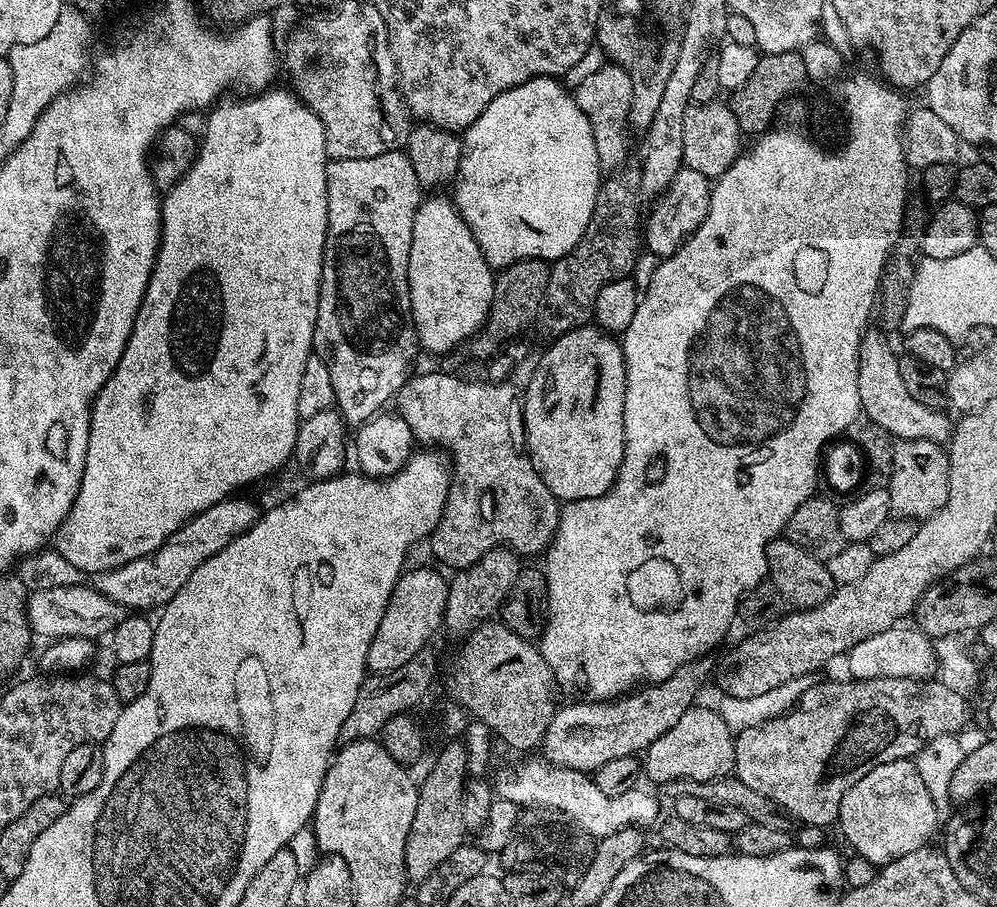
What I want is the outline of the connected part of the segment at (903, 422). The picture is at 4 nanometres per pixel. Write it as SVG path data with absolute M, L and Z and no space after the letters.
M869 330L860 339L858 362L858 398L860 410L873 424L886 430L896 440L935 440L944 442L952 435L953 421L948 421L947 411L922 406L906 390L902 374L898 374L898 352L888 345L889 337L880 330Z

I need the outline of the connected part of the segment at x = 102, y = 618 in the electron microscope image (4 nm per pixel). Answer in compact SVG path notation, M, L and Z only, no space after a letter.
M88 584L54 587L51 590L31 592L25 608L27 610L28 624L31 626L33 633L37 637L46 637L46 640L64 639L66 637L86 637L91 640L98 640L98 637L112 633L126 616L126 610L120 604L106 598L105 595L98 593L98 591L94 591L91 585Z

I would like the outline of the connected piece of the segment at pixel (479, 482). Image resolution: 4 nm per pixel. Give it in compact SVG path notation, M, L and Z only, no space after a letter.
M441 370L424 372L421 376L416 374L409 378L398 393L398 401L400 400L398 414L406 422L406 426L410 426L413 437L419 443L420 440L424 443L421 445L439 446L450 457L448 500L444 503L442 518L430 537L432 552L437 560L435 563L445 569L452 568L451 570L467 568L469 560L474 560L476 556L480 556L484 548L488 548L488 544L492 542L490 530L484 536L484 532L480 530L484 522L482 516L476 514L476 508L478 508L478 496L480 494L486 496L492 486L496 486L502 518L506 514L504 520L506 520L506 534L510 532L510 542L526 552L533 551L534 555L539 557L552 543L552 536L560 521L561 505L555 494L549 492L548 487L544 485L544 480L526 447L521 389L506 384L507 382L483 384L480 380L459 380L459 378L459 375Z

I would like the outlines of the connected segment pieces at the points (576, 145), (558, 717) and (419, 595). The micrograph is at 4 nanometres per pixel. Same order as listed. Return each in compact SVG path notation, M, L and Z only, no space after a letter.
M539 76L533 80L527 80L525 84L514 86L486 106L482 114L475 120L462 136L462 151L460 154L460 169L456 171L454 185L456 184L456 196L454 203L460 216L466 221L478 246L484 255L484 261L493 270L503 270L517 260L543 260L545 262L556 261L568 251L572 251L577 245L582 232L586 229L591 214L594 213L595 196L599 192L602 181L602 169L598 162L598 152L594 150L593 131L590 130L590 122L582 110L578 110L578 102L575 95L555 76Z
M711 655L699 656L694 662L683 664L670 678L656 684L645 683L635 690L617 696L615 700L589 700L584 704L568 704L557 707L546 734L538 745L543 759L559 768L573 768L585 774L595 772L598 766L606 766L614 758L636 756L648 751L648 747L670 726L678 723L678 718L686 714L688 708L697 703L696 691L704 679L714 672Z
M409 567L400 573L398 582L390 594L390 602L382 614L382 622L378 622L374 642L370 642L369 673L393 672L398 670L398 666L406 666L410 658L417 656L423 648L429 647L428 639L436 631L441 631L448 601L449 577L439 567L431 567Z

